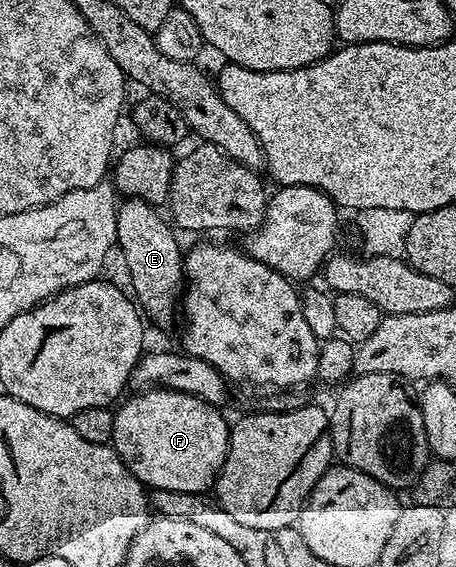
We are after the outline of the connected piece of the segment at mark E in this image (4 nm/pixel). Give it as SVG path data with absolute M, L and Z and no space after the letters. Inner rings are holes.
M130 198L122 203L118 205L115 243L117 252L123 255L123 264L131 279L130 291L150 323L152 320L155 324L167 324L174 318L175 308L177 312L177 301L185 284L184 253L179 252L176 229L166 219L163 221L159 217L160 209L156 205Z

